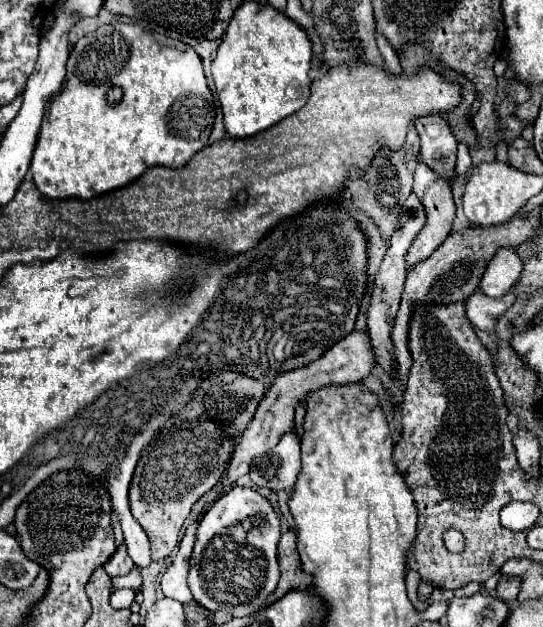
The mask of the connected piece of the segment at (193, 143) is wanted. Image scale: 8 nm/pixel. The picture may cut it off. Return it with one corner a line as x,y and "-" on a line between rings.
117,22
99,26
73,46
63,88
47,106
31,160
33,182
47,198
77,196
89,200
89,196
129,184
129,180
135,180
151,166
181,168
195,152
207,146
215,120
215,100
201,58
187,44
169,46
167,38
153,39
153,32
145,32
138,23

